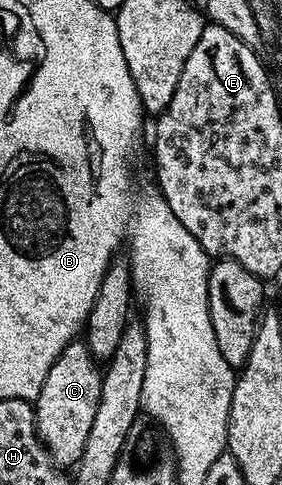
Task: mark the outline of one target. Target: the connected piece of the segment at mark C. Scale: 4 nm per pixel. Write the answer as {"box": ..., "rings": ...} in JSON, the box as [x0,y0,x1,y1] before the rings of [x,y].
{"box":[35,341,102,468],"rings":[[[74,341],[68,343],[63,349],[63,353],[53,362],[51,369],[47,373],[47,381],[35,400],[35,422],[37,433],[45,450],[48,451],[50,459],[58,468],[72,468],[81,462],[81,454],[87,441],[87,433],[91,433],[91,421],[95,421],[95,409],[101,400],[101,377],[102,372],[97,371],[98,364],[89,353],[89,348],[84,342]]]}

